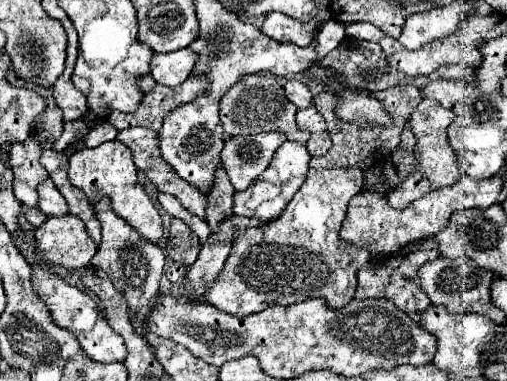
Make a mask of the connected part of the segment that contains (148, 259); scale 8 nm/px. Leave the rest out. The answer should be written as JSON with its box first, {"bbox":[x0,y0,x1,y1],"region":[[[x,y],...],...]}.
{"bbox":[92,197,164,339],"region":[[[102,197],[100,203],[96,205],[96,215],[102,225],[102,243],[100,243],[98,253],[92,259],[92,265],[104,269],[108,273],[108,277],[112,279],[114,287],[118,291],[122,291],[122,295],[128,303],[130,323],[132,323],[136,335],[146,339],[146,333],[148,333],[146,321],[148,321],[148,317],[154,309],[154,301],[158,297],[158,283],[160,283],[160,275],[164,269],[164,253],[160,251],[158,245],[140,239],[140,235],[112,211],[106,197]]]}

